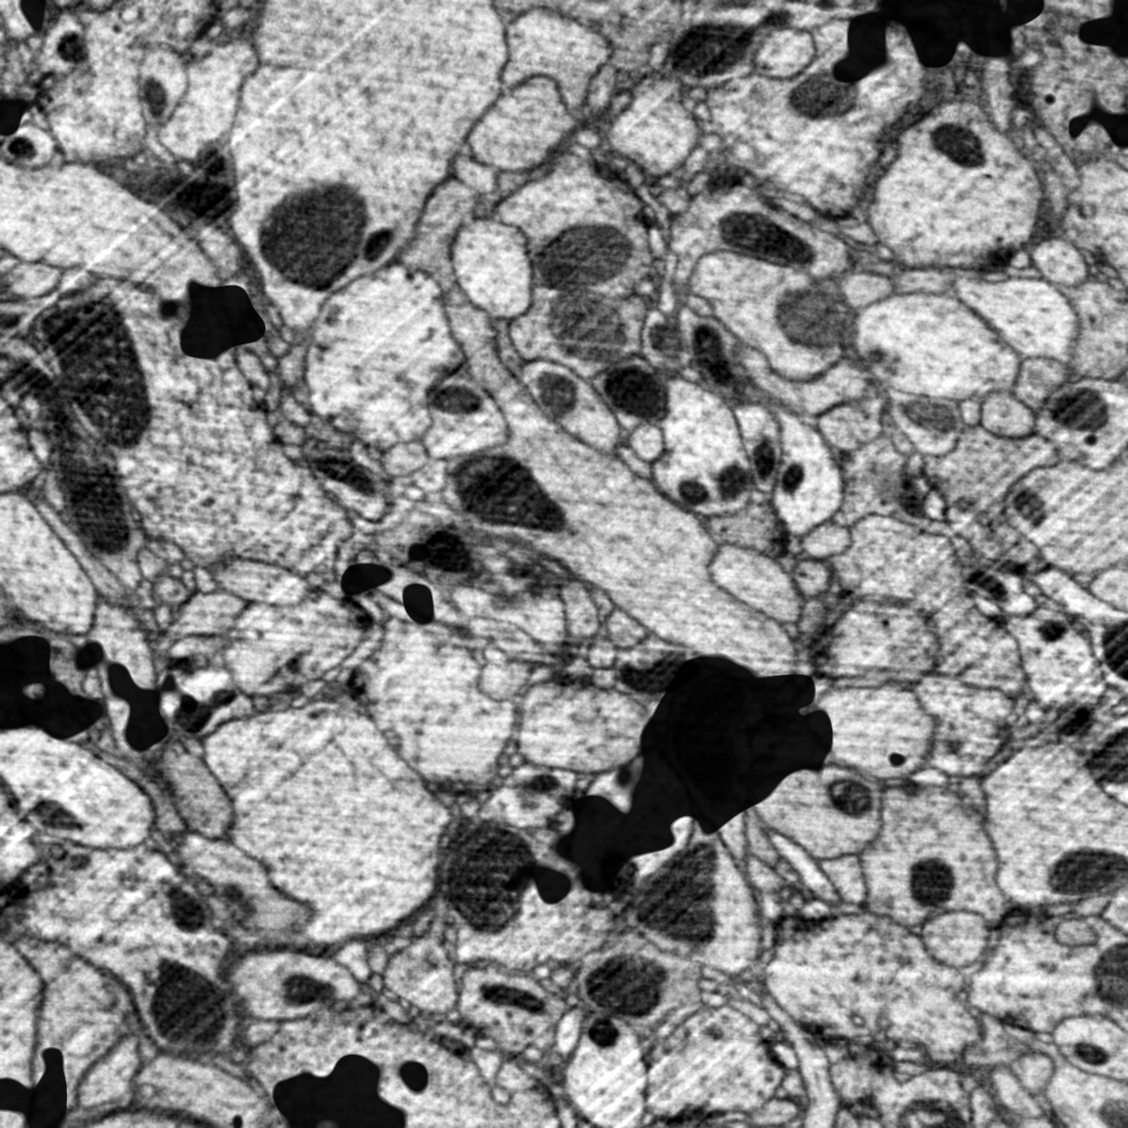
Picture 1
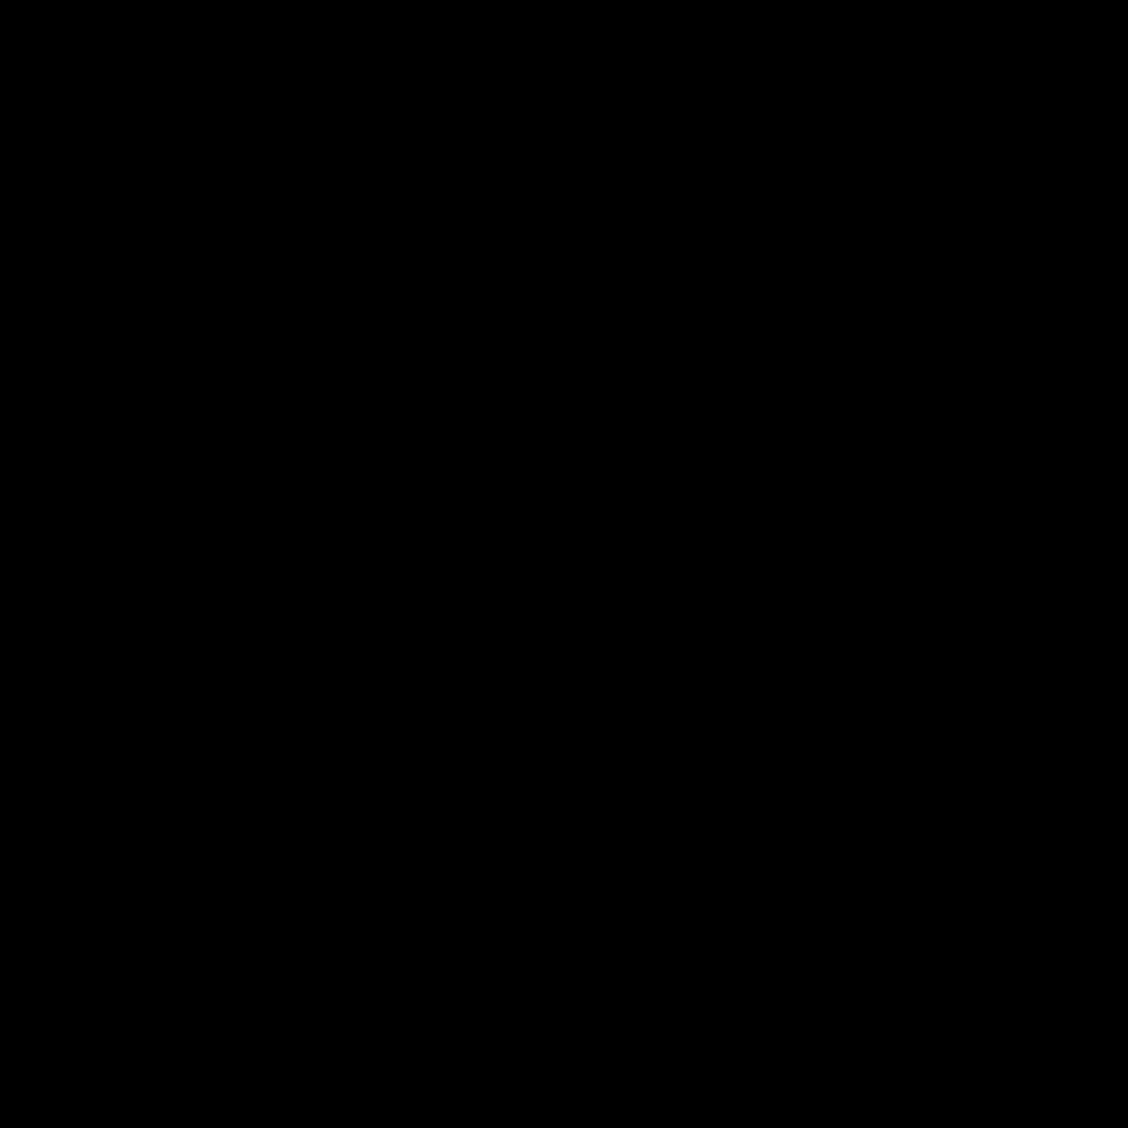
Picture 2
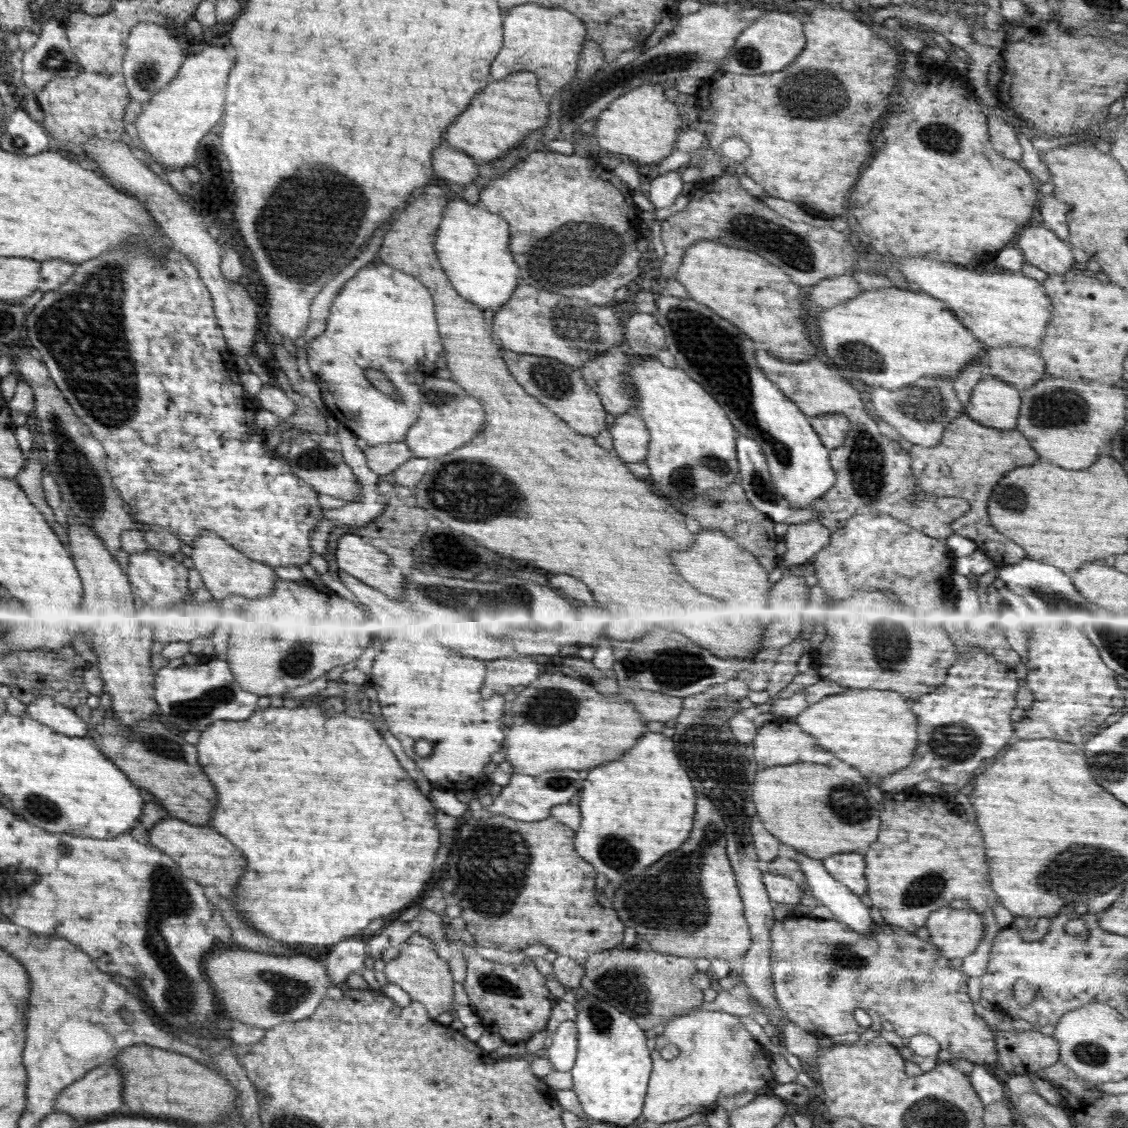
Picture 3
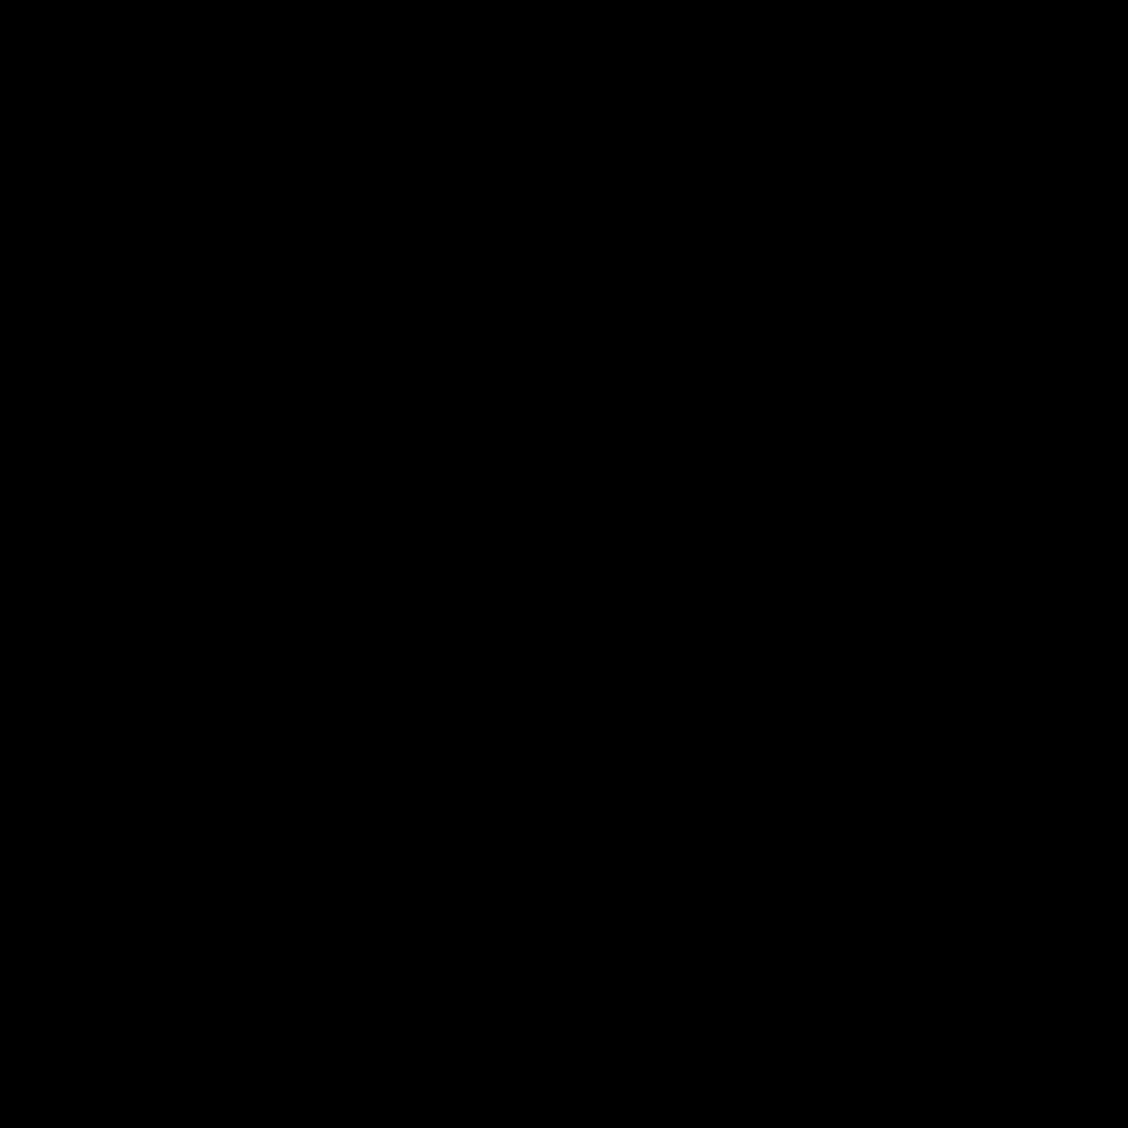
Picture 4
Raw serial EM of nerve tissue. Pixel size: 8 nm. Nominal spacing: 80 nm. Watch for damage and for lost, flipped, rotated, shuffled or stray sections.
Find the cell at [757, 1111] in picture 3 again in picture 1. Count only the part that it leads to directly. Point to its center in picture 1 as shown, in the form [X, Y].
[778, 1112]

